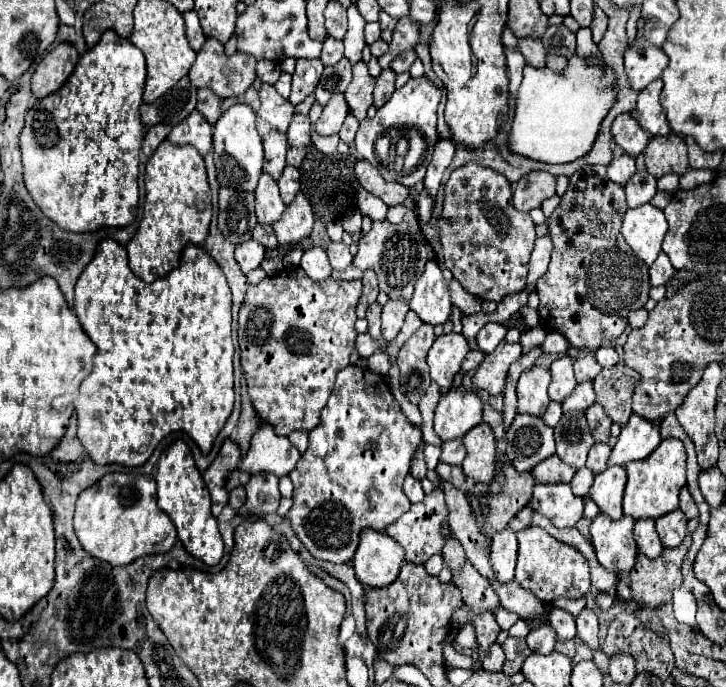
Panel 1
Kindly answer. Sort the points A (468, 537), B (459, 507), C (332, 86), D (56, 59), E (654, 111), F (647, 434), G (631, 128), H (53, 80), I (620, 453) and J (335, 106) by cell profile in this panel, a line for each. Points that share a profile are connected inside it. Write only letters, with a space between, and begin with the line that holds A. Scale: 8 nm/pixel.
A B
C
D H
E
F I
G
J

